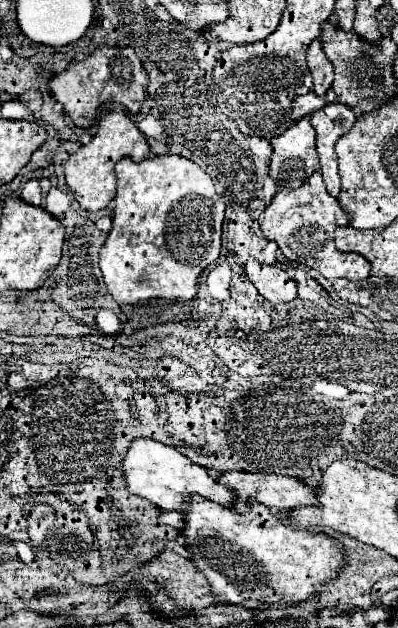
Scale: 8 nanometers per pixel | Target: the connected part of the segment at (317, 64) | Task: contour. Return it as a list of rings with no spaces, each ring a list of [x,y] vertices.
[[[314,39],[312,45],[308,47],[308,53],[306,53],[306,61],[308,61],[308,69],[314,77],[314,91],[316,95],[324,95],[330,85],[332,85],[332,79],[334,79],[334,67],[332,63],[326,59],[324,51],[322,51],[322,41],[320,39]]]

